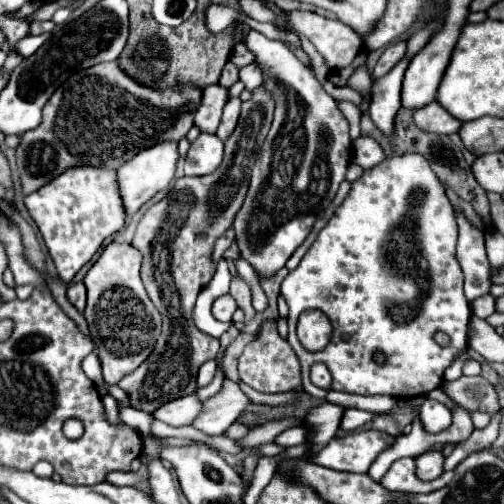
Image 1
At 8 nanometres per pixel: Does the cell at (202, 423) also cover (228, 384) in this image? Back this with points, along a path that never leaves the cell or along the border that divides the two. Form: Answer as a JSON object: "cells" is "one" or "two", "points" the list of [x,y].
{"cells":"one","points":[[207,417]]}

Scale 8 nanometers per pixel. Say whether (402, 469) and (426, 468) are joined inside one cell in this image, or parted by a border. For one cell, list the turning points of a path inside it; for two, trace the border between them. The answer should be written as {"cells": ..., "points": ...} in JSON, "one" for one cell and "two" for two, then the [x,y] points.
{"cells":"two","points":[[416,459],[416,473],[417,476],[419,478],[422,478],[423,480],[434,480],[435,478],[441,476],[441,474],[443,474],[444,471]]}

